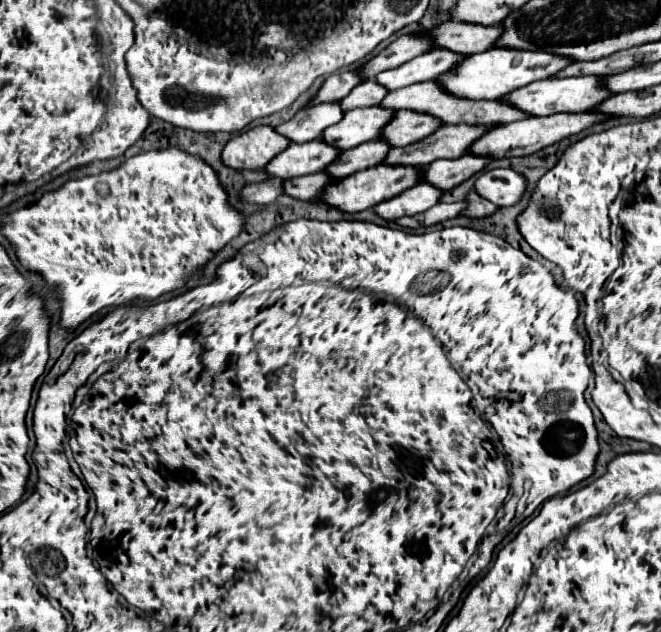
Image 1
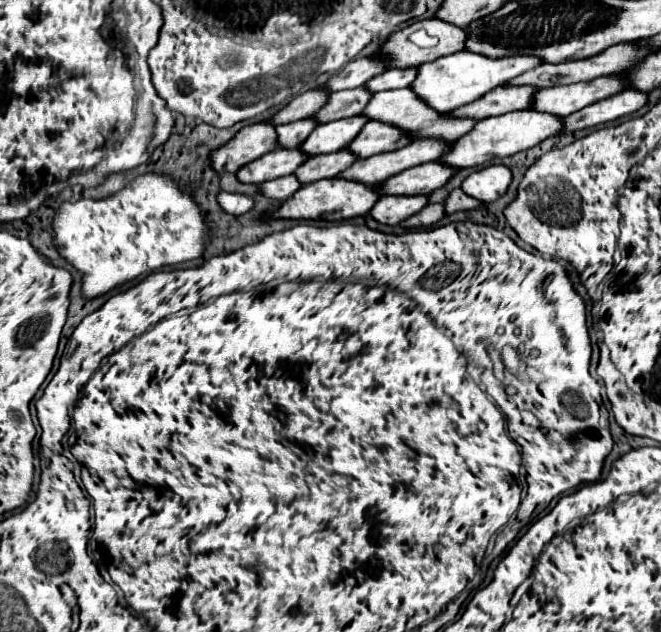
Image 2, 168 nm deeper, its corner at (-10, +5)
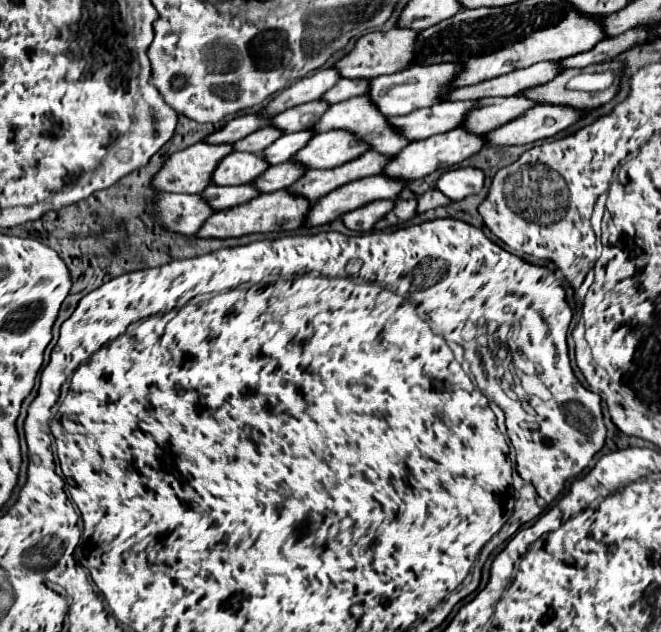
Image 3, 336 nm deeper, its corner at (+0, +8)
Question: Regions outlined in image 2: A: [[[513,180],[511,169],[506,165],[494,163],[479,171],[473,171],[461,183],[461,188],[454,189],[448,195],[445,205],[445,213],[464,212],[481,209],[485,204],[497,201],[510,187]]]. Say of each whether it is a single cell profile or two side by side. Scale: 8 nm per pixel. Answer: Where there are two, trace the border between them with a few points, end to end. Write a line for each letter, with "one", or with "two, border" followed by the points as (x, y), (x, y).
A: two, border (461, 187), (468, 195), (478, 198), (485, 203)

